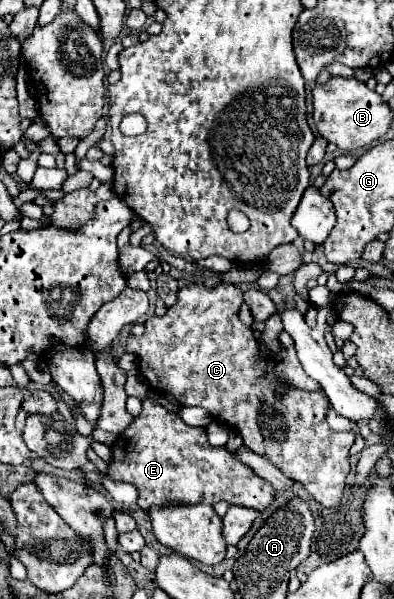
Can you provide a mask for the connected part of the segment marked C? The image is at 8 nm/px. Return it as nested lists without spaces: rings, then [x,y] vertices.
[[[185,285],[183,289],[179,289],[177,293],[177,303],[173,307],[169,307],[169,311],[163,315],[163,317],[151,317],[147,323],[145,323],[145,335],[143,337],[129,337],[129,343],[127,343],[127,351],[133,351],[137,357],[139,357],[139,371],[141,375],[147,379],[151,391],[165,391],[165,393],[171,393],[183,407],[203,407],[207,409],[213,419],[217,421],[223,421],[227,423],[229,427],[235,427],[237,431],[241,431],[241,437],[243,437],[243,443],[255,451],[257,455],[265,455],[275,467],[279,467],[285,475],[289,475],[289,479],[293,481],[299,481],[307,491],[309,495],[313,495],[313,499],[317,503],[321,503],[323,507],[337,507],[343,499],[343,489],[345,489],[345,477],[349,473],[349,447],[353,445],[355,441],[355,431],[333,431],[329,425],[327,425],[327,411],[331,409],[331,403],[327,399],[327,395],[323,391],[301,391],[301,389],[289,389],[287,395],[283,395],[283,399],[275,399],[273,391],[275,387],[279,385],[275,375],[273,375],[273,359],[257,359],[257,351],[259,351],[259,345],[257,345],[257,339],[253,339],[253,331],[241,323],[239,319],[239,305],[243,303],[243,293],[241,289],[237,289],[235,285],[217,285],[213,289],[205,287],[205,285]]]

